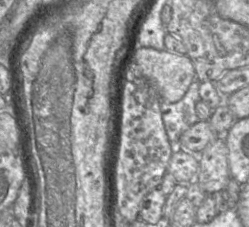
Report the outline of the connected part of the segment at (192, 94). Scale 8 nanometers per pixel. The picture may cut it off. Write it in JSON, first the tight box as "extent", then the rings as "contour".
{"extent":[160,80,201,145],"contour":[[[194,80],[183,98],[176,103],[161,100],[160,110],[168,138],[173,145],[178,145],[180,136],[199,121],[196,104],[201,100],[200,83]]]}

